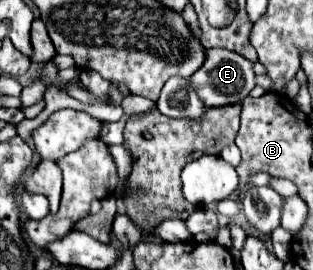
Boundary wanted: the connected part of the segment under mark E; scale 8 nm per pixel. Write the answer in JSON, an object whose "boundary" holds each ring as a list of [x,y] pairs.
{"boundary":[[[210,48],[206,50],[204,66],[190,78],[190,84],[206,108],[220,108],[242,102],[256,86],[256,74],[252,70],[252,62],[246,60],[244,56],[224,48]]]}

